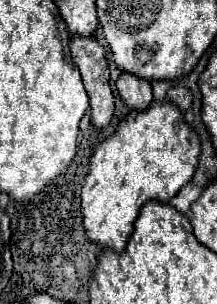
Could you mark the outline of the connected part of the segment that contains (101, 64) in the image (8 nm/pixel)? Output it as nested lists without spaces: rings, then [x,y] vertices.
[[[73,37],[71,39],[71,57],[79,67],[85,91],[91,105],[91,123],[97,129],[105,129],[111,123],[115,105],[113,93],[109,87],[109,71],[105,61],[105,49],[97,43],[95,37]]]

